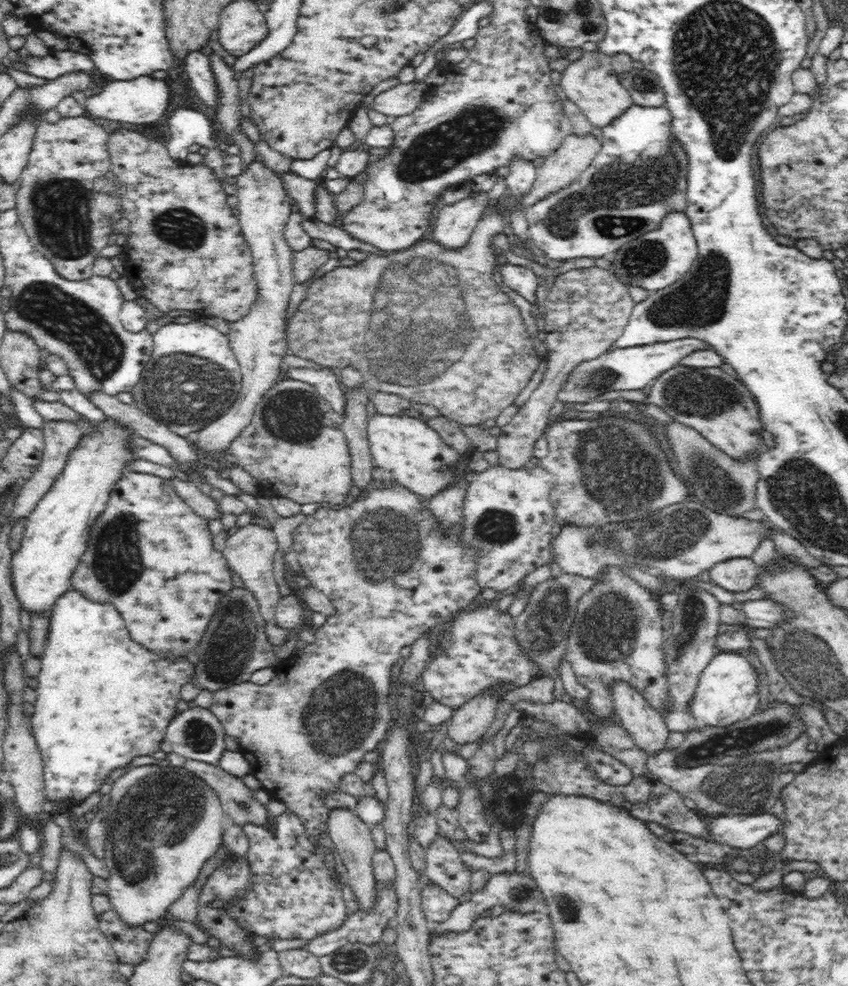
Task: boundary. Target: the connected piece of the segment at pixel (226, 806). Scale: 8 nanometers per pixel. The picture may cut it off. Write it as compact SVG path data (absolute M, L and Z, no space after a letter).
M186 759L184 766L218 793L224 812L228 816L228 823L242 826L250 823L257 831L269 834L275 832L274 824L273 829L264 827L268 820L273 819L266 811L266 806L256 801L254 791L246 787L238 777L226 772L219 764Z

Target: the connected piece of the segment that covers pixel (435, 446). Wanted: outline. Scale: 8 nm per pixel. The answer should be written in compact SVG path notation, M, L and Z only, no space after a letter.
M376 413L368 420L367 440L374 466L386 469L391 480L427 499L456 484L462 476L472 474L468 467L469 456L460 455L444 443L438 432L420 419Z

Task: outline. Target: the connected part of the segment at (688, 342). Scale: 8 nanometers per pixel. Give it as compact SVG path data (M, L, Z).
M681 338L668 342L657 342L644 346L633 346L628 348L616 348L616 350L608 350L608 352L600 355L596 360L584 361L578 368L573 370L573 377L576 382L574 386L578 390L582 390L582 394L586 396L586 372L594 372L594 370L610 370L616 378L610 382L609 390L620 388L620 390L638 390L643 389L664 374L670 368L678 365L680 360L694 352L694 350L710 349L710 345L706 342L699 341L698 338Z

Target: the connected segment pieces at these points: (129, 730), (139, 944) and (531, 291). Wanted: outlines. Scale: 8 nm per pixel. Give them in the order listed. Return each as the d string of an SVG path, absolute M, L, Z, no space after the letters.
M70 588L55 602L49 614L50 626L41 658L36 704L29 719L32 737L40 749L47 800L82 802L100 789L115 768L128 767L135 756L150 755L160 749L166 728L173 719L181 689L195 676L195 665L186 657L162 658L138 646L126 630L126 622L114 605L90 599Z
M108 910L97 918L101 932L110 941L120 963L136 966L144 962L151 939L146 930L131 928L114 910Z
M504 261L497 268L503 277L503 284L515 290L520 296L523 296L528 302L534 305L537 301L536 288L539 286L538 277L532 269L512 265Z

